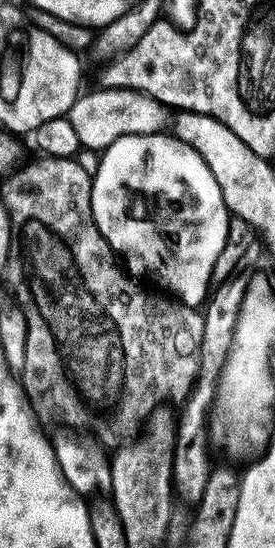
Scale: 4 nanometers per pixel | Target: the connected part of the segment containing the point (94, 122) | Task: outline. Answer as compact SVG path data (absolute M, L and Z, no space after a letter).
M96 88L88 94L82 93L69 109L67 117L79 135L82 147L87 151L106 150L115 140L132 134L159 134L170 121L171 114L164 103L139 90L127 88Z

